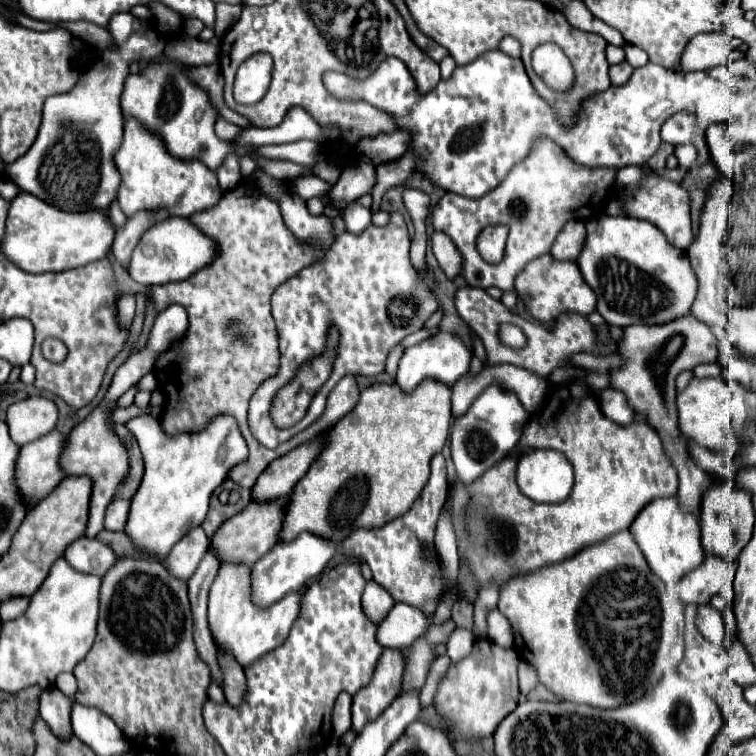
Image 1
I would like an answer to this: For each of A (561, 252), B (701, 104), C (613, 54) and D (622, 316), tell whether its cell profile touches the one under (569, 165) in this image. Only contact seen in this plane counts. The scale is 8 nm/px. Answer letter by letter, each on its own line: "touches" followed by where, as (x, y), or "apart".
A: touches (562, 228)
B: touches (526, 157)
C: apart
D: touches (594, 218)

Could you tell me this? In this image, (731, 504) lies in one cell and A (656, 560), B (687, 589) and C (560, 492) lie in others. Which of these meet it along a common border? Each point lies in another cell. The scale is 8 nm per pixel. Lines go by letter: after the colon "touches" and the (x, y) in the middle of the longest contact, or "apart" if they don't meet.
A: touches (700, 542)
B: touches (720, 556)
C: apart

